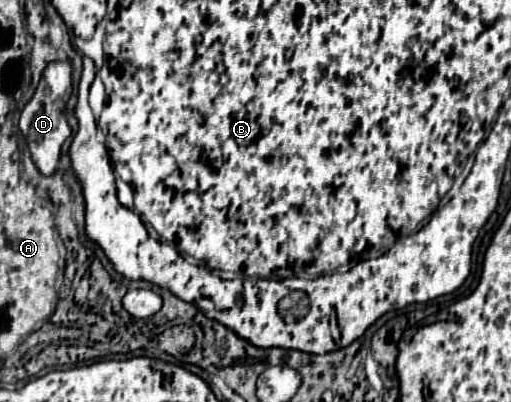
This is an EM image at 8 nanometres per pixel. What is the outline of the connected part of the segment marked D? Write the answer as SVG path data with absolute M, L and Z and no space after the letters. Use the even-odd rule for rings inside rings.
M71 60L49 62L47 68L43 70L43 76L39 80L39 86L37 86L33 98L21 110L19 128L21 128L23 136L25 136L25 140L29 142L29 150L31 150L33 162L37 164L41 174L45 174L45 176L55 172L55 168L59 164L61 146L71 136L71 128L67 124L67 118L65 118L65 102L69 100L71 88L73 88L71 74L73 74Z

